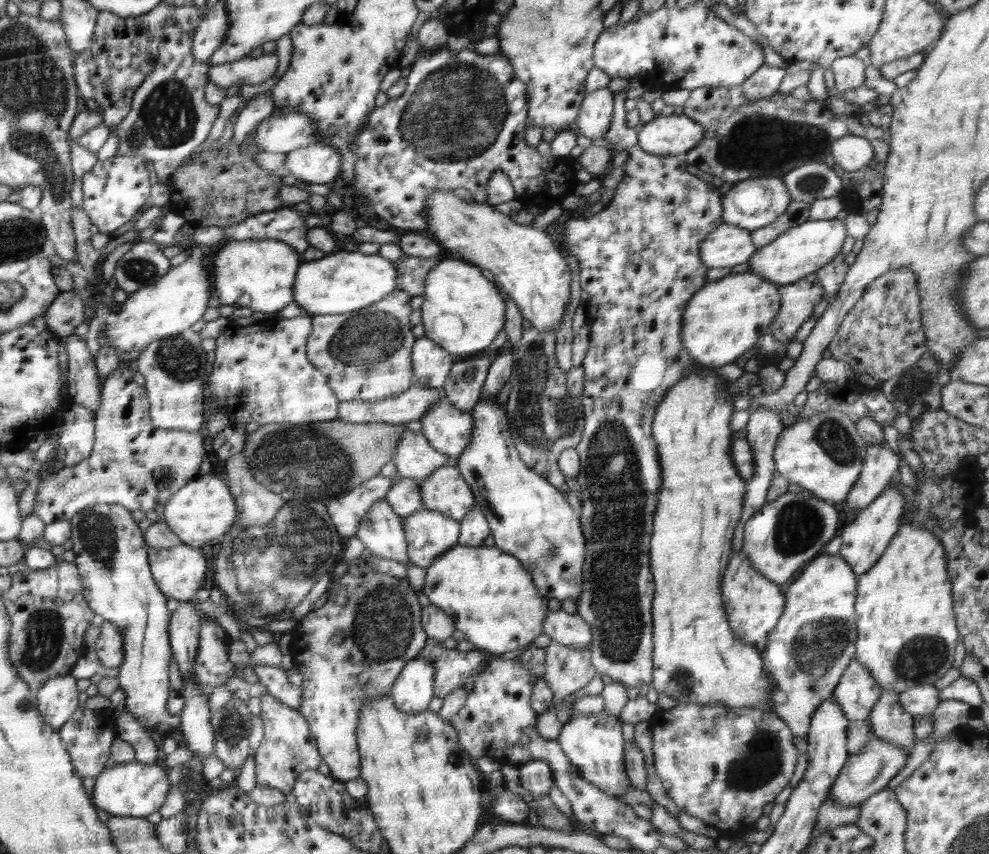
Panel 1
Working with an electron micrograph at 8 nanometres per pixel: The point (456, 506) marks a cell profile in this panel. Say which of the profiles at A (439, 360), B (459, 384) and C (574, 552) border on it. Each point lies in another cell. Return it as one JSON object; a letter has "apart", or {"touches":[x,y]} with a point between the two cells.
{"A":"apart","B":"apart","C":{"touches":[467,483]}}

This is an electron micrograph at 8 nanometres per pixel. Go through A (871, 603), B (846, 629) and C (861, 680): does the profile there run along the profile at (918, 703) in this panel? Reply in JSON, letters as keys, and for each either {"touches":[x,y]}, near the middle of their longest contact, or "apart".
{"A":{"touches":[916,685]},"B":"apart","C":"apart"}

